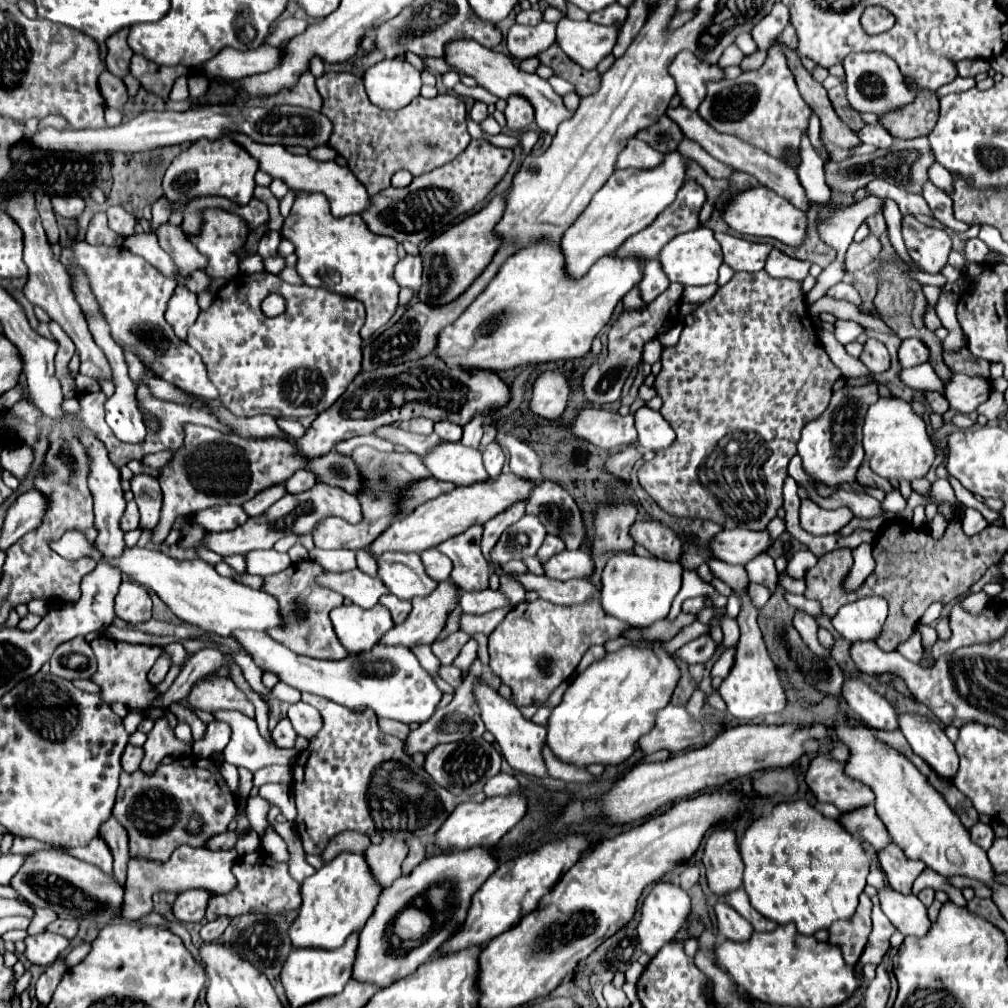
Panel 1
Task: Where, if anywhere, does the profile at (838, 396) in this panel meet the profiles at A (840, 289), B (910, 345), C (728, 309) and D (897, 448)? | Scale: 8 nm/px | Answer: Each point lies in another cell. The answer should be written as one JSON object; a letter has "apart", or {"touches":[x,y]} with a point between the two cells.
{"A":"apart","B":"apart","C":{"touches":[810,420]},"D":{"touches":[863,425]}}

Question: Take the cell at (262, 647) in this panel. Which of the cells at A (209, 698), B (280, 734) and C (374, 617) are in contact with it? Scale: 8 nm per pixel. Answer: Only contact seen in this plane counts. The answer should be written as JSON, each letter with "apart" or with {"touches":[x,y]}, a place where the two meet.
{"A":"apart","B":"apart","C":{"touches":[364,650]}}

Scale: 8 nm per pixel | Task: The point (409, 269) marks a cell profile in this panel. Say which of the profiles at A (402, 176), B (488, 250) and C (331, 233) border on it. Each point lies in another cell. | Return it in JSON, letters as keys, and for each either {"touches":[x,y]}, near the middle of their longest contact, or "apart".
{"A":"apart","B":{"touches":[421,273]},"C":{"touches":[394,276]}}

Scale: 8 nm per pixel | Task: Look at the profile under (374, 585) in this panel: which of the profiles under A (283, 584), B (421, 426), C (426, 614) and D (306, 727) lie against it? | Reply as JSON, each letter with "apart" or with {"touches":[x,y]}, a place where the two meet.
{"A":{"touches":[329,587]},"B":"apart","C":"apart","D":"apart"}

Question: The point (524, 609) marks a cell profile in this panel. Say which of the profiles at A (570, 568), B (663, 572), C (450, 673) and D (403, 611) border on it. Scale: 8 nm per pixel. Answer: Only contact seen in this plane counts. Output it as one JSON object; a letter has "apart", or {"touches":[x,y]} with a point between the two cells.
{"A":"apart","B":{"touches":[612,616]},"C":"apart","D":"apart"}

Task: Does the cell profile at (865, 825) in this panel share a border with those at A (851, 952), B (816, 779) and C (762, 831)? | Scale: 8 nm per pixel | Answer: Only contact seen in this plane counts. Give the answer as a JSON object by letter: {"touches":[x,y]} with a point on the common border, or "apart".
{"A":"apart","B":{"touches":[858,808]},"C":{"touches":[849,831]}}

